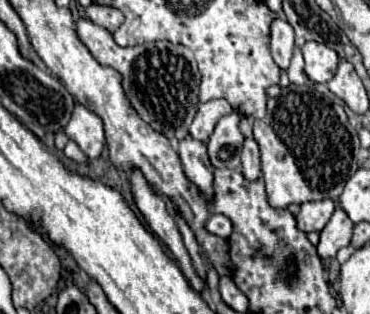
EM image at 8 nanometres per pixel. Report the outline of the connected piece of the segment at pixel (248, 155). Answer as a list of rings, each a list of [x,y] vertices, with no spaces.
[[[254,139],[244,141],[242,173],[246,179],[258,179],[260,177],[260,149],[258,149],[258,143]]]

